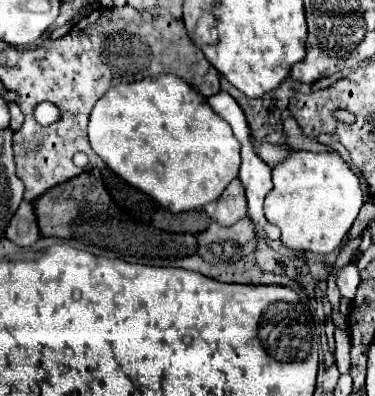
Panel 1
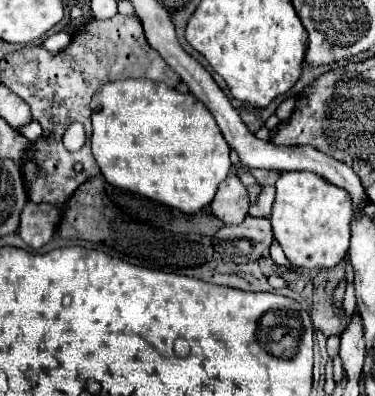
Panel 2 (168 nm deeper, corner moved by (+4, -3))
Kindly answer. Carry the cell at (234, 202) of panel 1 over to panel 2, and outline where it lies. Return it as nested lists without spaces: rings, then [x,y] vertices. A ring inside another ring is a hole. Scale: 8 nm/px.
[[[230,173],[218,187],[210,211],[228,225],[236,225],[248,215],[248,193],[234,173]]]

